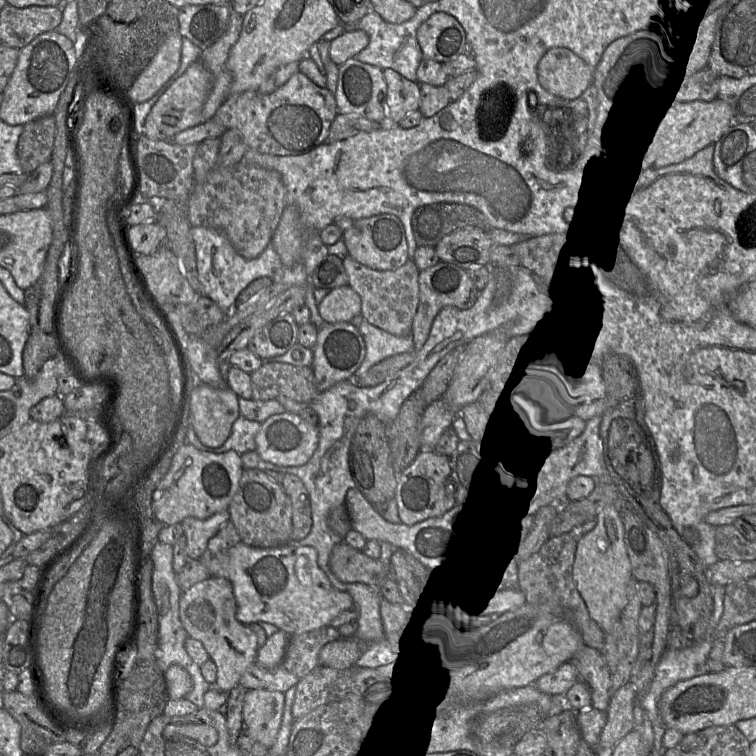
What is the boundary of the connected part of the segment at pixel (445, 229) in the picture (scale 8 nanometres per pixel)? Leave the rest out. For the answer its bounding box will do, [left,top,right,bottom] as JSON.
[412,203,493,247]

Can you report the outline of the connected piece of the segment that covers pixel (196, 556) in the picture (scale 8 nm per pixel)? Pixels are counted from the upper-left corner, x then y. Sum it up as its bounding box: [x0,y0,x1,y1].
[180,510,230,560]

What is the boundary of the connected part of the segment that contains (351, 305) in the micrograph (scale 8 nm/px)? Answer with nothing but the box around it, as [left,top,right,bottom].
[317,285,361,323]

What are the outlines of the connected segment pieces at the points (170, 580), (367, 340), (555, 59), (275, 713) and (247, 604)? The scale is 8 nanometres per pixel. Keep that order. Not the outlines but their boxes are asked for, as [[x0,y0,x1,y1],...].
[[150,540,212,708],[354,319,414,377],[537,48,593,100],[243,690,284,748],[229,542,354,635]]

